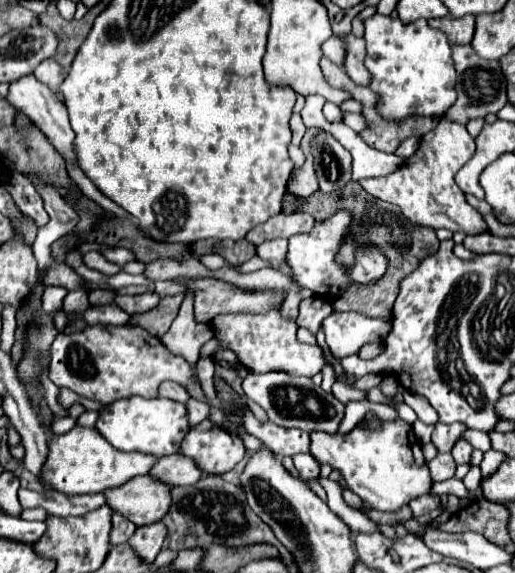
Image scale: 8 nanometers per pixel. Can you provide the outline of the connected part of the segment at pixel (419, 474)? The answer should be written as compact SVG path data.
M368 411L364 419L346 435L312 433L310 435L310 455L320 465L330 465L340 471L348 489L352 489L362 501L378 511L396 511L408 505L412 499L424 495L430 489L430 471L420 451L420 461L414 455L416 435L412 425L402 419L382 421L380 427L370 427L374 411Z

